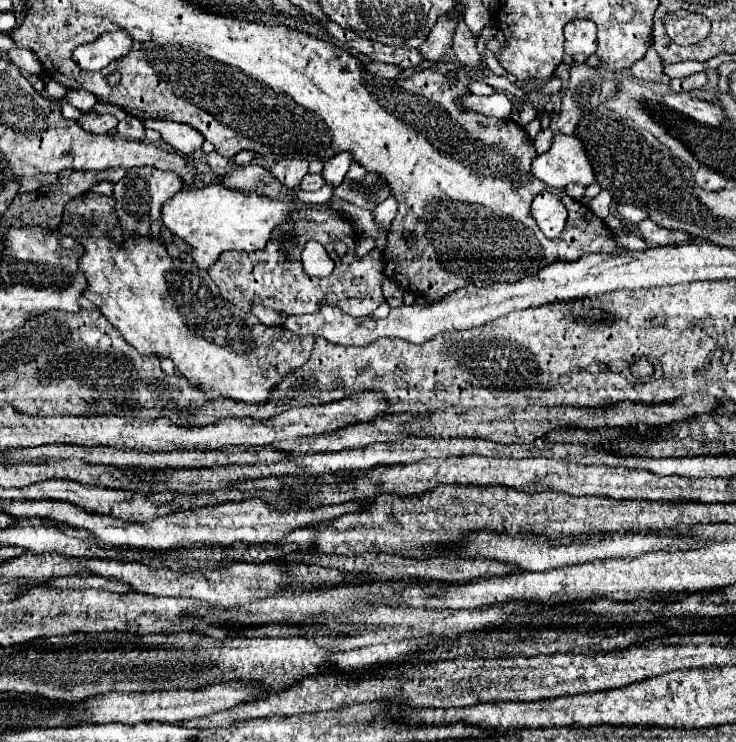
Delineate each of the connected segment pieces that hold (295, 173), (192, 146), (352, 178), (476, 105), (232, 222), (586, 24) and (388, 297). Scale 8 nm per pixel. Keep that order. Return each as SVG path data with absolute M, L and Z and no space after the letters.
M281 159L271 167L271 173L289 189L297 189L301 179L307 175L309 161L305 159Z
M151 119L151 121L145 121L145 127L157 129L171 147L175 147L177 151L181 151L185 155L199 151L205 141L197 129L191 129L191 125L183 125L183 123L175 123L175 121Z
M353 163L341 185L335 187L335 197L345 199L361 209L375 209L381 201L391 195L391 189L383 177Z
M467 93L467 95L459 97L459 107L461 109L473 109L473 111L487 115L487 117L507 119L511 109L513 109L513 103L503 93L493 93L489 97L479 97L479 95Z
M207 185L207 187L191 187L175 193L169 201L161 207L161 221L165 227L173 231L179 239L183 239L191 247L193 261L201 269L209 269L217 261L217 257L223 251L241 249L241 251L259 251L267 245L271 231L275 225L279 225L283 219L287 219L289 213L299 209L309 209L309 203L297 203L287 205L281 201L271 201L267 197L251 195L251 193L239 193L233 189L225 189L223 185Z
M575 19L565 25L565 53L593 55L597 51L597 29L593 21Z
M385 278L382 291L385 300L391 308L397 308L403 305L404 290L396 282Z

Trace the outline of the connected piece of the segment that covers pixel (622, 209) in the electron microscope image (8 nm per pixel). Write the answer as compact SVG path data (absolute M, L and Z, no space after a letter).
M617 205L617 213L621 219L629 221L629 223L639 223L647 217L647 213L639 207L633 207L633 205Z

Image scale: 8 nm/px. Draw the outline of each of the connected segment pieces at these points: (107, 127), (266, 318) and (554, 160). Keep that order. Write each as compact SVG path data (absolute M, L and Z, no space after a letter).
M89 111L89 113L83 113L77 123L87 129L89 133L93 135L103 135L107 131L111 131L113 127L117 127L117 119L111 117L111 115L101 115L101 113L95 113L95 111Z
M255 307L253 309L253 313L261 319L261 323L263 325L283 325L285 323L285 315L279 315L279 313L275 313L275 311L269 311L269 309L265 309L265 307Z
M557 135L551 149L533 159L531 177L555 189L565 189L571 183L587 187L595 181L585 149L575 135Z

